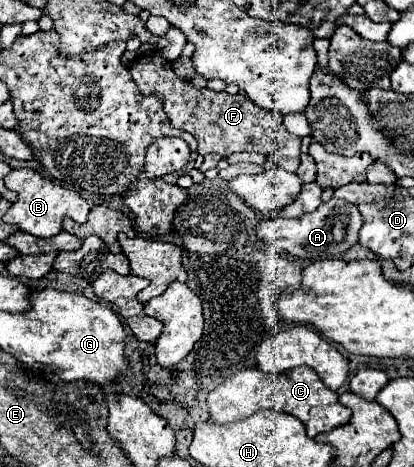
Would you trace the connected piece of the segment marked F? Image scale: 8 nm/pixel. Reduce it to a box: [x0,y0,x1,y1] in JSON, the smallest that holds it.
[130,53,300,161]

